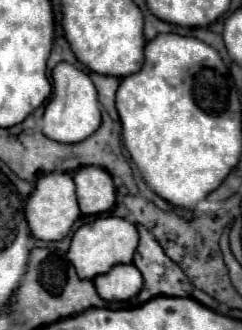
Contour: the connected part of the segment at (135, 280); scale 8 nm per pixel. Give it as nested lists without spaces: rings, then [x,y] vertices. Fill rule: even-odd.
[[[132,263],[118,265],[106,275],[98,275],[98,279],[94,279],[94,287],[104,301],[126,301],[142,289],[142,275]]]

